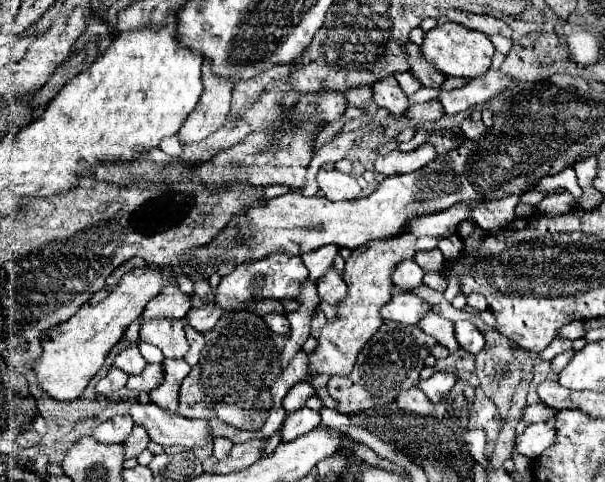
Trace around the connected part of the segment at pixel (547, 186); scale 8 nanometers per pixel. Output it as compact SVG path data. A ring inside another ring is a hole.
M568 168L568 170L562 170L560 174L554 174L554 176L548 176L544 178L542 182L538 182L534 186L536 192L546 192L546 194L554 194L556 190L568 190L570 194L574 194L574 198L578 200L582 196L582 190L576 182L576 172L574 168Z

